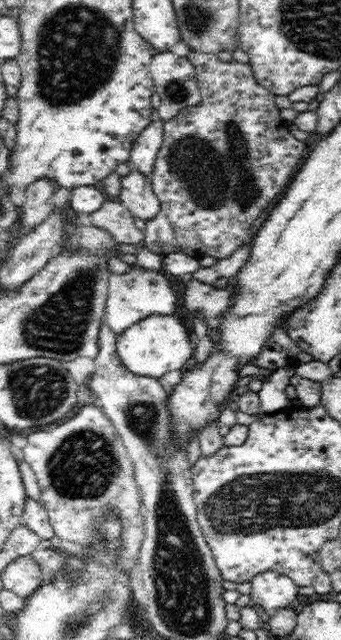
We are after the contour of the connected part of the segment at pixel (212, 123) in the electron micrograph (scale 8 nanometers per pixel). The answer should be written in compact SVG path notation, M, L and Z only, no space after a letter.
M194 50L189 52L187 58L191 66L194 67L195 80L199 86L202 102L199 102L198 106L188 106L182 109L174 118L168 119L164 123L162 144L155 156L154 172L149 177L150 184L152 184L154 193L159 200L159 211L153 219L146 220L142 243L152 252L161 256L177 252L195 257L211 256L215 260L222 260L228 258L241 244L250 243L253 240L270 210L274 209L281 195L293 181L294 176L298 174L298 170L302 168L304 158L308 154L308 148L304 141L296 139L288 131L290 124L280 117L281 109L275 103L275 96L270 91L262 89L262 85L254 80L254 73L249 65L236 61L221 62L217 54L204 54L202 51Z

